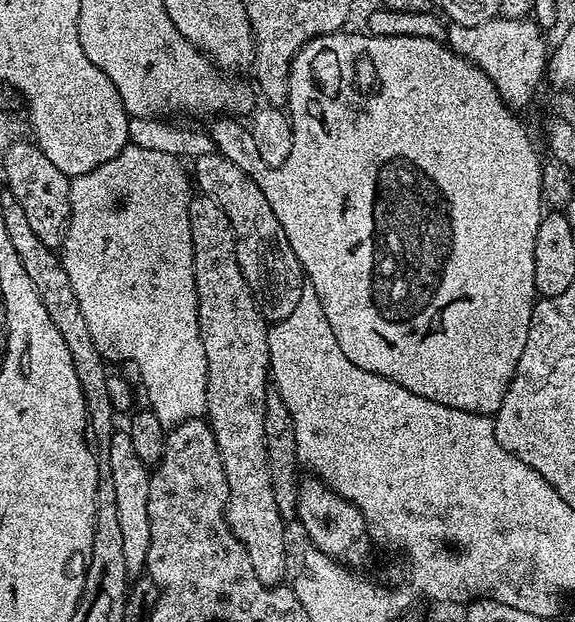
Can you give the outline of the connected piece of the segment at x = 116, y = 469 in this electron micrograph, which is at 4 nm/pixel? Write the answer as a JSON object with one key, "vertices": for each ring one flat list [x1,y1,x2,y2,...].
{"vertices":[[116,432,109,444,109,464,113,475,113,492,117,492,117,521,121,528,127,573,144,573,149,556,149,480,151,470,137,457,131,438,126,432]]}

